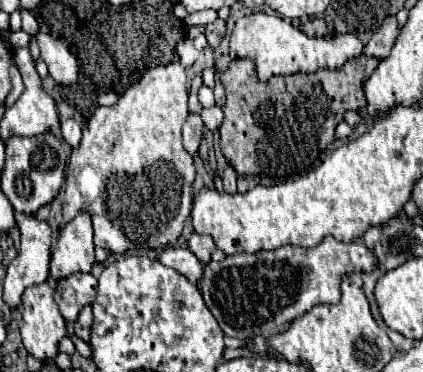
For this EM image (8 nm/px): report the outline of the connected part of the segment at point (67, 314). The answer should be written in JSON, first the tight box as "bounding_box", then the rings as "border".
{"bounding_box":[54,274,98,320],"border":[[[72,274],[68,278],[58,280],[58,286],[54,290],[54,300],[60,306],[60,312],[66,320],[76,320],[80,310],[88,304],[92,304],[96,296],[98,280],[92,274]]]}

